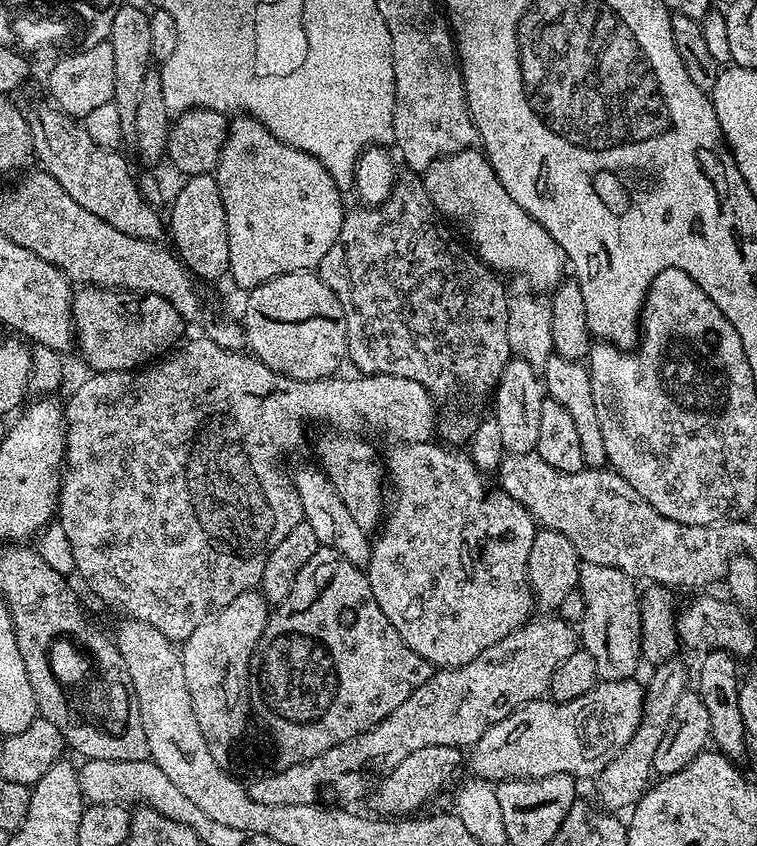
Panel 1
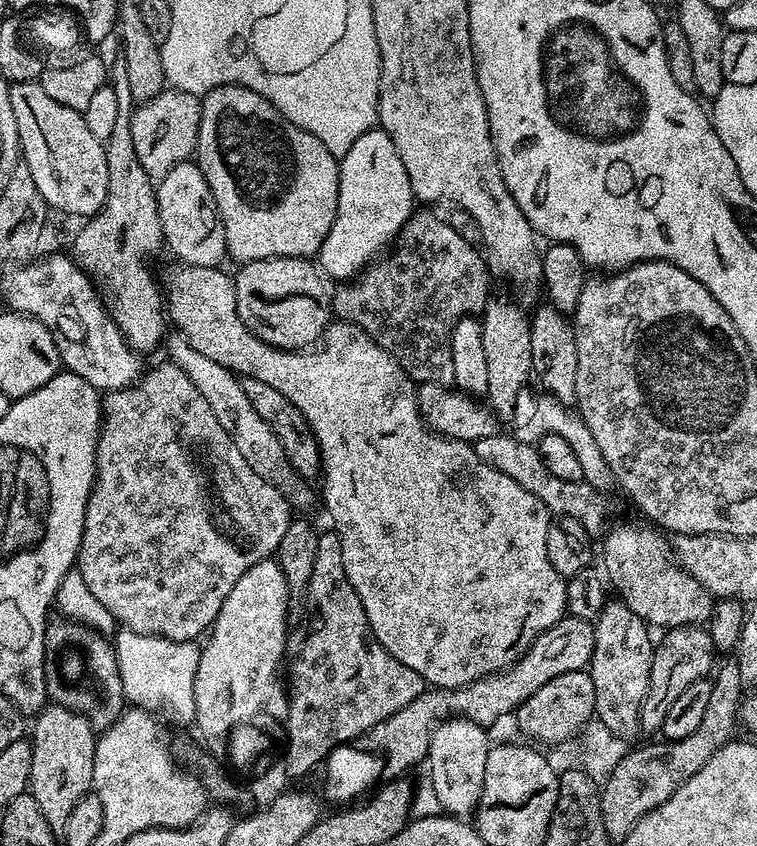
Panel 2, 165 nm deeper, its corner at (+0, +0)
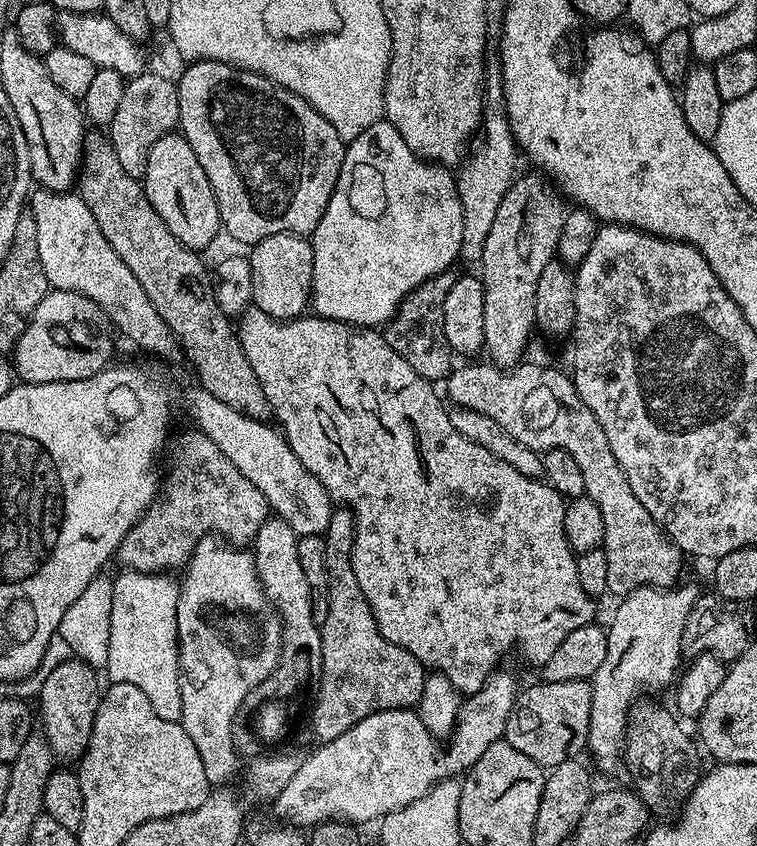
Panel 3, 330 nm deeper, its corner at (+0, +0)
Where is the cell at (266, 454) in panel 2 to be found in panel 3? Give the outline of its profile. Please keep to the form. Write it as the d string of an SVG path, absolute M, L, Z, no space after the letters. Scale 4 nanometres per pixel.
M36 190L30 196L30 211L38 226L38 258L42 262L42 270L46 274L49 285L57 292L77 292L90 298L103 310L111 327L121 332L132 344L137 344L144 352L153 352L164 360L180 360L182 353L176 336L166 326L162 314L154 310L154 302L146 298L146 290L142 290L142 282L134 278L130 266L114 254L114 246L102 238L102 230L98 230L98 222L94 222L94 214L90 214L90 206L75 191L49 192Z

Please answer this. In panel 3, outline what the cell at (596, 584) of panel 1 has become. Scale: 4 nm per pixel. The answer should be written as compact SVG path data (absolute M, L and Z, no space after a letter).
M648 702L633 704L632 711L628 713L628 733L624 736L622 764L623 767L628 767L628 776L633 784L631 787L641 802L648 807L649 813L653 817L660 816L656 818L672 818L679 813L684 801L700 781L702 767L700 768L700 756L696 753L698 744L695 739L692 741L690 737L684 736L684 728L679 724L681 721L671 711L668 713L660 704L644 703Z

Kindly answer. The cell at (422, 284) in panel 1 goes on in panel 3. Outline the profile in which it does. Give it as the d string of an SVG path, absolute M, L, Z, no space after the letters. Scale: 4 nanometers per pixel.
M451 271L422 282L400 303L400 307L392 315L391 320L383 325L384 341L393 348L424 380L443 381L454 367L454 353L446 342L446 330L442 330L442 306L446 302L446 294L450 294L450 286L454 286L456 276Z

